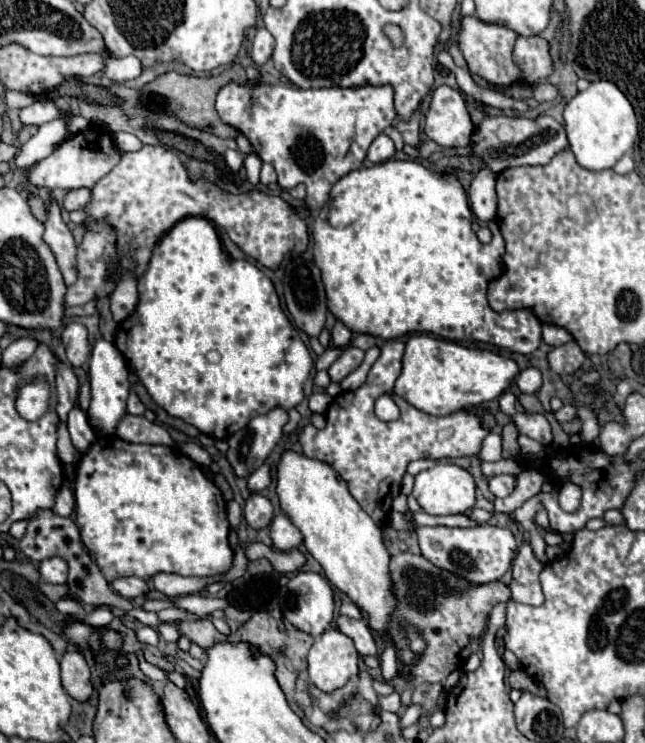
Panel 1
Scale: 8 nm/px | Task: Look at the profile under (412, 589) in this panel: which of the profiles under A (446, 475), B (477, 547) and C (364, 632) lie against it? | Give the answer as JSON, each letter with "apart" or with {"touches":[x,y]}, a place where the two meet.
{"A":"apart","B":{"touches":[456,574]},"C":"apart"}

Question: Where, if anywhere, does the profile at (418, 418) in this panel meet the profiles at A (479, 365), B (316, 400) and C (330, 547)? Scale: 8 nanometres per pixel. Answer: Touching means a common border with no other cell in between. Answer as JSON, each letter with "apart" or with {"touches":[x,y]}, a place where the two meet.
{"A":{"touches":[412,404]},"B":{"touches":[328,406]},"C":{"touches":[347,487]}}

